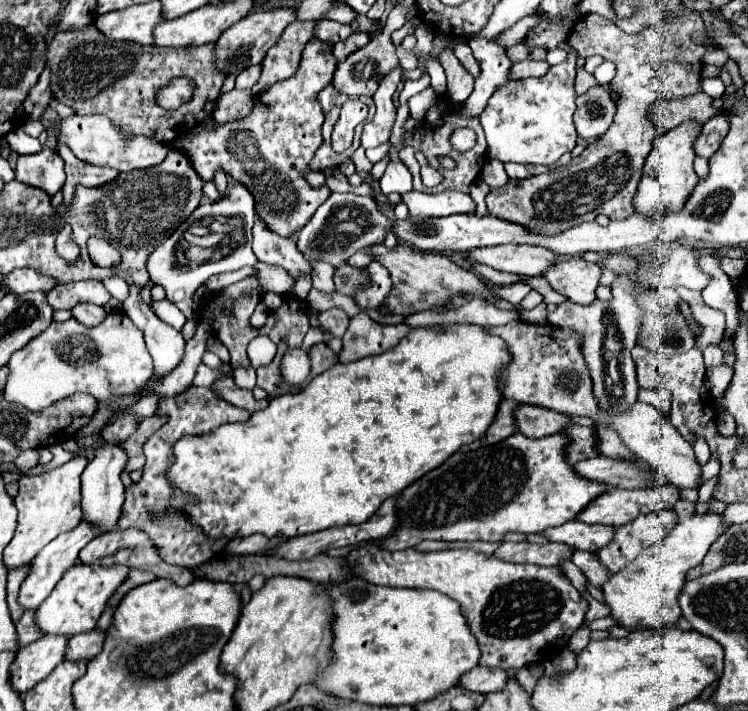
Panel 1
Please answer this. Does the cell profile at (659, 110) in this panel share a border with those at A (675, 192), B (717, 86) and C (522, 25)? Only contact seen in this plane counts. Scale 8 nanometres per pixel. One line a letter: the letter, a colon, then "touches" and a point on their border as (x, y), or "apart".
A: touches (681, 124)
B: touches (706, 94)
C: apart

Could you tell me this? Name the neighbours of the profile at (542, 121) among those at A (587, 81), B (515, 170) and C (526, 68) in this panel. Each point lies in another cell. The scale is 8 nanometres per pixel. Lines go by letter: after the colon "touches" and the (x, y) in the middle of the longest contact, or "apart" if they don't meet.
A: touches (574, 83)
B: touches (527, 163)
C: touches (530, 77)

